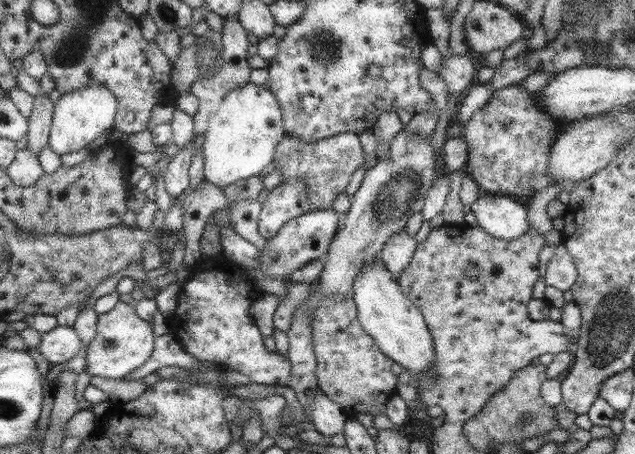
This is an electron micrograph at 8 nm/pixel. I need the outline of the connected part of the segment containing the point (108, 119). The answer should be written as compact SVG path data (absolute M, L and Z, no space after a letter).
M90 83L80 90L62 94L54 103L48 146L59 156L82 150L89 142L114 127L118 110L119 103L116 95L103 84Z

